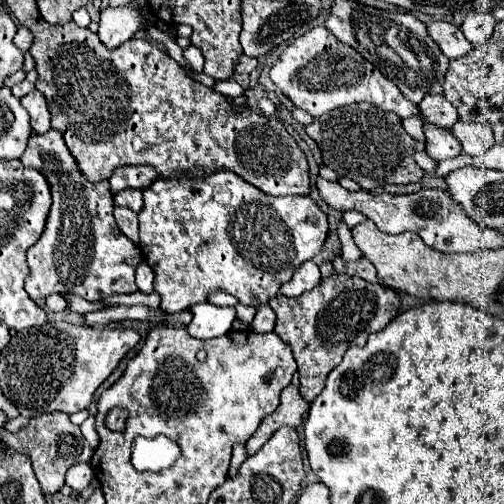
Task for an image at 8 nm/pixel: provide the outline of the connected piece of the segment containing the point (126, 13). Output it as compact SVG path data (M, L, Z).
M107 7L101 11L99 41L109 49L117 49L117 45L123 45L141 29L141 23L141 15L131 7Z

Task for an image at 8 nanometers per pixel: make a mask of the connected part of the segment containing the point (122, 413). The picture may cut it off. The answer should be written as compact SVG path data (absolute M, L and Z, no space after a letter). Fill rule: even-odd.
M113 407L105 417L105 425L111 431L123 431L125 429L125 421L127 421L127 411L123 407Z

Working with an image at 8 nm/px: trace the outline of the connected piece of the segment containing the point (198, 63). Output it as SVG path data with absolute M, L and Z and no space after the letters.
M189 45L185 51L183 51L183 55L185 55L185 59L187 59L187 63L191 65L191 69L195 69L195 71L203 71L203 55L201 55L201 51L195 47L195 45Z

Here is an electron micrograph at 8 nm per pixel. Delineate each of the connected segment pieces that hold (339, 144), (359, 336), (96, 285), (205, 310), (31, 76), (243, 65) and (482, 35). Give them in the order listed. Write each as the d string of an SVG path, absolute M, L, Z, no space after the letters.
M359 103L335 109L323 117L313 119L305 133L319 145L323 163L341 177L353 179L365 191L389 183L417 183L423 179L423 169L413 161L415 141L401 127L395 113L387 113L375 105Z
M343 273L325 277L317 289L311 289L295 299L275 295L269 305L261 305L257 309L251 329L255 333L269 333L275 325L275 333L293 351L299 371L299 393L303 399L307 399L307 403L311 403L325 387L325 377L341 363L345 351L351 345L363 347L369 335L381 331L399 311L399 299L393 289Z
M51 129L43 135L31 135L21 157L23 165L39 169L53 193L53 207L41 239L27 251L29 275L25 291L31 299L45 299L57 291L69 291L87 301L107 299L117 293L135 293L135 269L141 251L115 225L113 195L109 183L91 183L77 171L63 137Z
M199 303L191 307L193 321L187 325L187 333L195 339L207 341L229 333L235 319L235 307L217 307L211 303Z
M33 69L33 71L29 71L27 73L27 77L25 77L25 81L21 81L19 85L15 85L11 91L13 91L13 95L17 97L17 99L23 99L27 93L31 93L33 89L35 89L35 81L37 81L37 71Z
M242 54L239 61L235 65L236 74L249 74L257 66L257 59Z
M471 11L471 13L465 17L465 21L463 21L463 25L461 25L461 31L463 31L463 35L465 35L473 45L483 45L485 41L491 39L495 25L497 25L497 21L495 21L493 15Z

